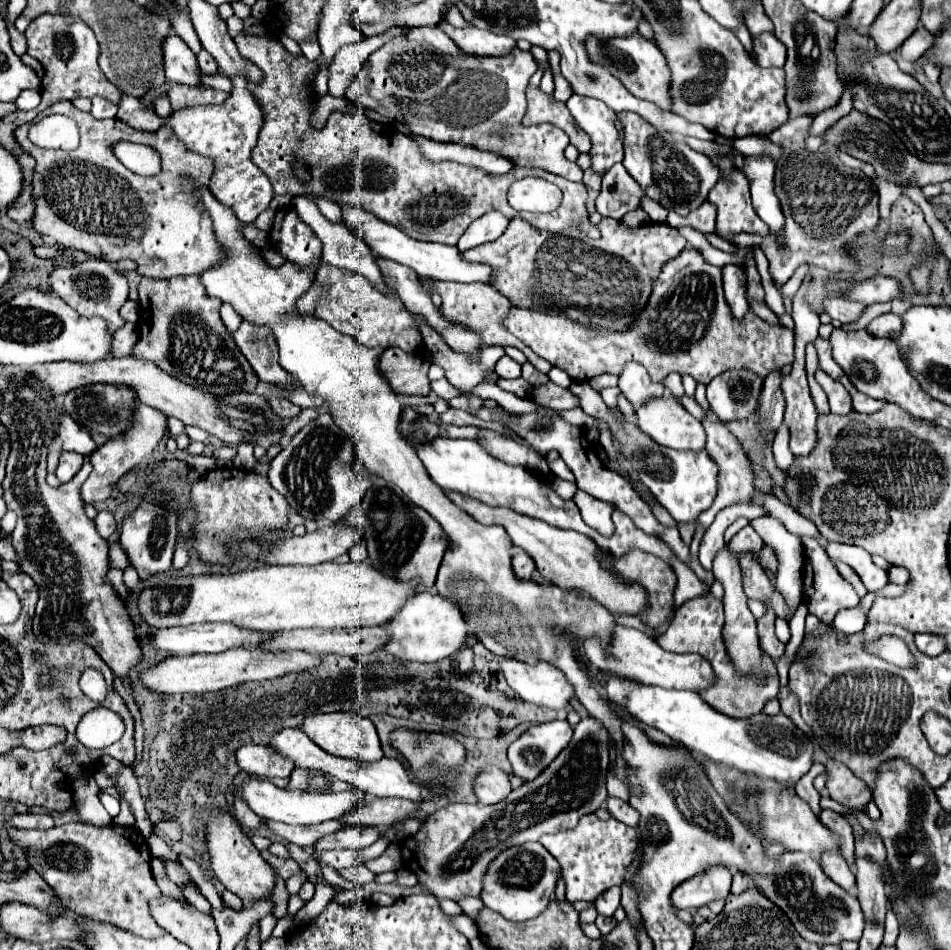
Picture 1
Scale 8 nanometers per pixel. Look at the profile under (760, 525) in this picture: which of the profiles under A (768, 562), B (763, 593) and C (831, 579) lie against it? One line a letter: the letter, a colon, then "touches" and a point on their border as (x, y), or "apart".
A: touches (777, 556)
B: touches (783, 599)
C: touches (804, 568)

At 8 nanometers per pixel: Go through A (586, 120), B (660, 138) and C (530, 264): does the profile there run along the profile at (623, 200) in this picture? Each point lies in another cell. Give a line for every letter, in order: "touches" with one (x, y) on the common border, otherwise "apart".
A: touches (612, 166)
B: touches (633, 178)
C: touches (611, 217)

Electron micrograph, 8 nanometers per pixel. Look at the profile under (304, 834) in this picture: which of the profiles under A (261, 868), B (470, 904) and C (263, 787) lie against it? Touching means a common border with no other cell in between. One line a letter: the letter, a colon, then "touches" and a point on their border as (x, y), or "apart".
A: apart
B: apart
C: touches (302, 824)

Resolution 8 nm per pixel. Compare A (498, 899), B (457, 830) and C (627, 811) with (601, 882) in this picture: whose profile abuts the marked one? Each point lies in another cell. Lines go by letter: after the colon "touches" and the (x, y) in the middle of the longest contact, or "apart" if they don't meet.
A: touches (551, 853)
B: touches (568, 829)
C: touches (622, 822)

